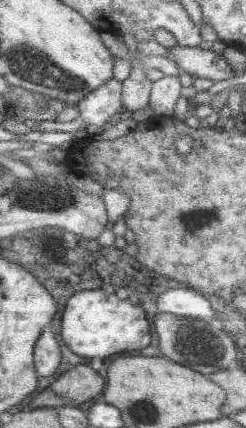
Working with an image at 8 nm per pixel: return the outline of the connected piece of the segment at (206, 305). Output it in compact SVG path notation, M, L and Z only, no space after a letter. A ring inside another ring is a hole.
M171 288L169 292L161 294L161 300L156 306L159 313L173 313L197 320L211 320L215 316L211 302L199 292L189 288Z

